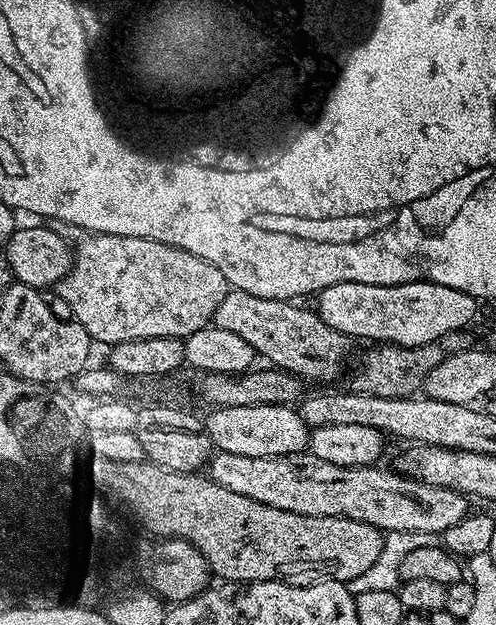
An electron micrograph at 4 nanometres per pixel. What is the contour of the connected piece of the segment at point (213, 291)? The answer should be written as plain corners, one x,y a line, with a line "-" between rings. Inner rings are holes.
90,233
85,236
79,247
72,251
70,272
56,285
56,292
66,302
69,314
75,323
90,334
95,344
113,345
124,341
136,341
137,338
170,337
185,341
196,329
211,326
220,301
232,289
230,283
204,257
152,241
144,237
124,237
123,235
99,235

